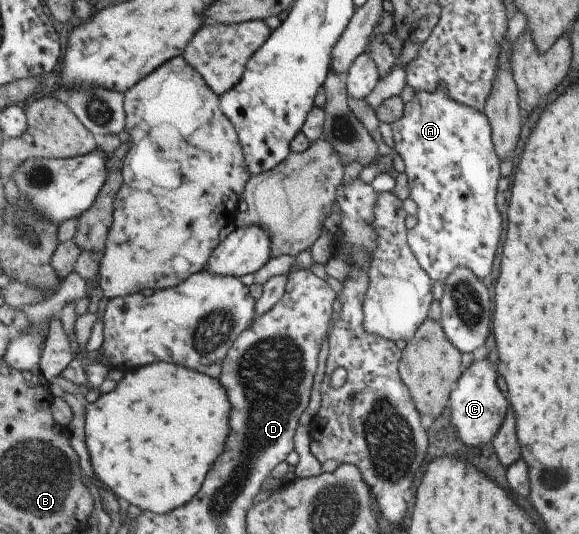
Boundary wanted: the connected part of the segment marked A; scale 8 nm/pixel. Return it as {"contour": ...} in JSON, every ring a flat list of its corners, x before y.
{"contour":[[439,87,437,91,417,91,411,100,404,104,402,115,399,120,390,124,391,136,393,139,392,151,397,156,401,157,404,162,404,173,406,174,406,181,408,184,409,194,408,198,413,200,417,205,417,224,411,228,407,235,407,244,413,250,414,255,418,259,421,267,430,275,431,280,436,280,441,283,444,282,447,275,454,270,455,267,467,267,471,270,479,280,483,280,487,274,490,274,491,262,495,258,497,246,499,246,499,236,501,236,501,216,497,211,495,205,495,187,497,180,499,180,499,162,500,158,495,154,493,143,490,137,490,124,483,112,468,107,467,105,456,103,453,99,448,97,443,87]]}

